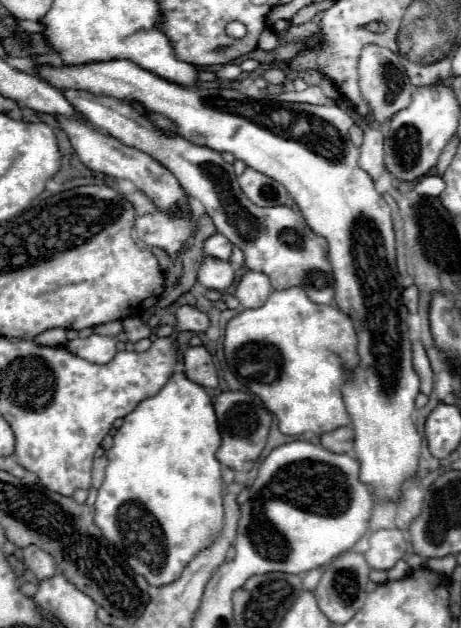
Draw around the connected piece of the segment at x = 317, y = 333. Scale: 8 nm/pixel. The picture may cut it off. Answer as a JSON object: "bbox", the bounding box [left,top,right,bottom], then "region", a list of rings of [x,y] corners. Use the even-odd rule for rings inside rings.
{"bbox":[224,288,358,434],"region":[[[302,288],[272,292],[264,306],[242,310],[228,322],[224,354],[232,374],[278,418],[278,428],[282,434],[324,434],[340,426],[350,426],[350,416],[346,412],[340,388],[346,378],[344,366],[352,368],[358,364],[356,332],[352,320],[336,306],[314,304],[302,292]]]}

